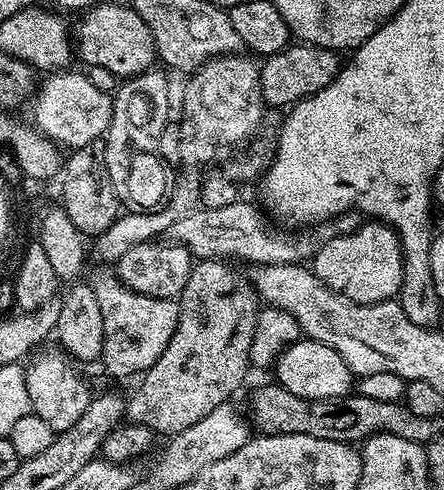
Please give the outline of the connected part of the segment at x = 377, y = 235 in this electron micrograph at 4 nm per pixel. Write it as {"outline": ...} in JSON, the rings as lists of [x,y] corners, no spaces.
{"outline":[[[375,219],[362,223],[358,231],[341,237],[329,236],[324,246],[315,250],[310,268],[326,287],[359,305],[393,300],[405,288],[404,252],[395,229]]]}

